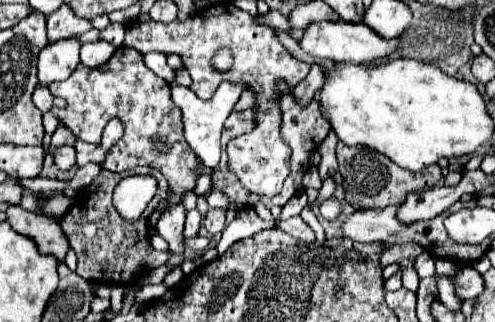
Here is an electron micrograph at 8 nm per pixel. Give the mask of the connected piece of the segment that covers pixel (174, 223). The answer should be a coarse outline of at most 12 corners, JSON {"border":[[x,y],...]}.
{"border":[[183,203],[163,211],[157,233],[170,252],[183,254]]}

